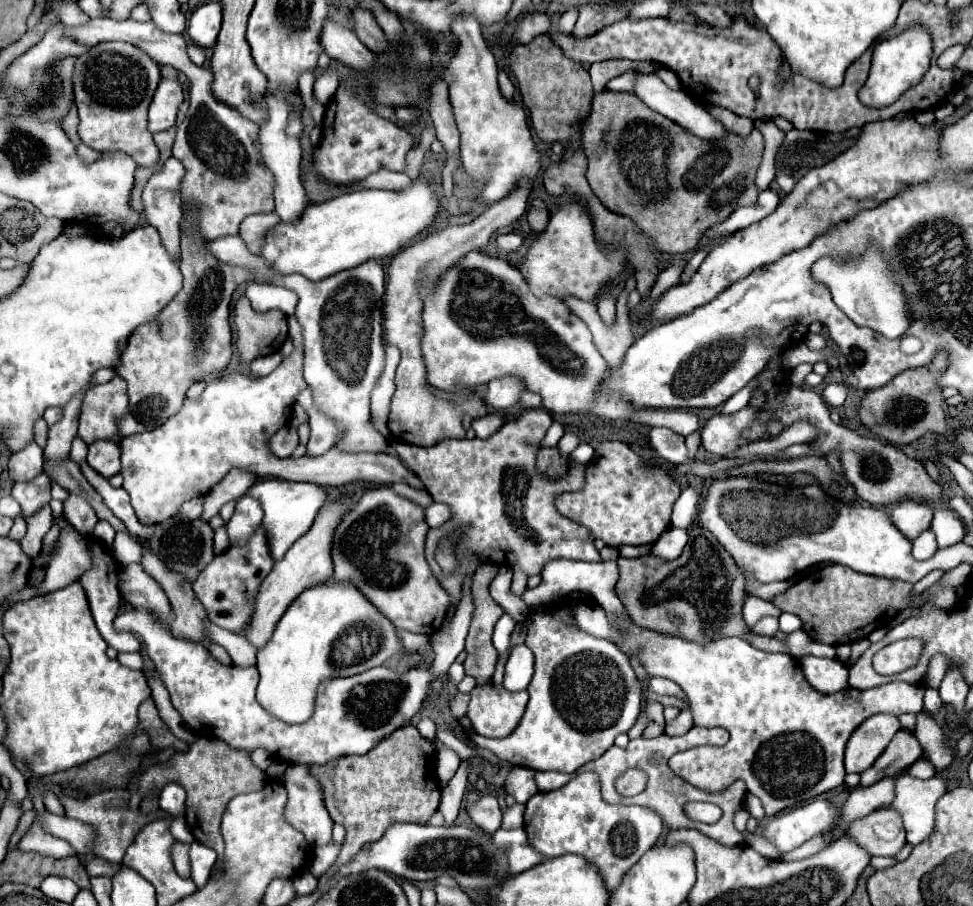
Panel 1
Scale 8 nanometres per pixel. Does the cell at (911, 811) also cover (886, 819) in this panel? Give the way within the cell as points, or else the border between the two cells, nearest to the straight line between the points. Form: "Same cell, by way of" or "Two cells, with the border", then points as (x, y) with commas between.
Two cells, with the border (890, 807), (891, 809), (897, 810), (897, 813), (901, 814), (901, 821), (903, 821), (904, 823), (907, 843)

